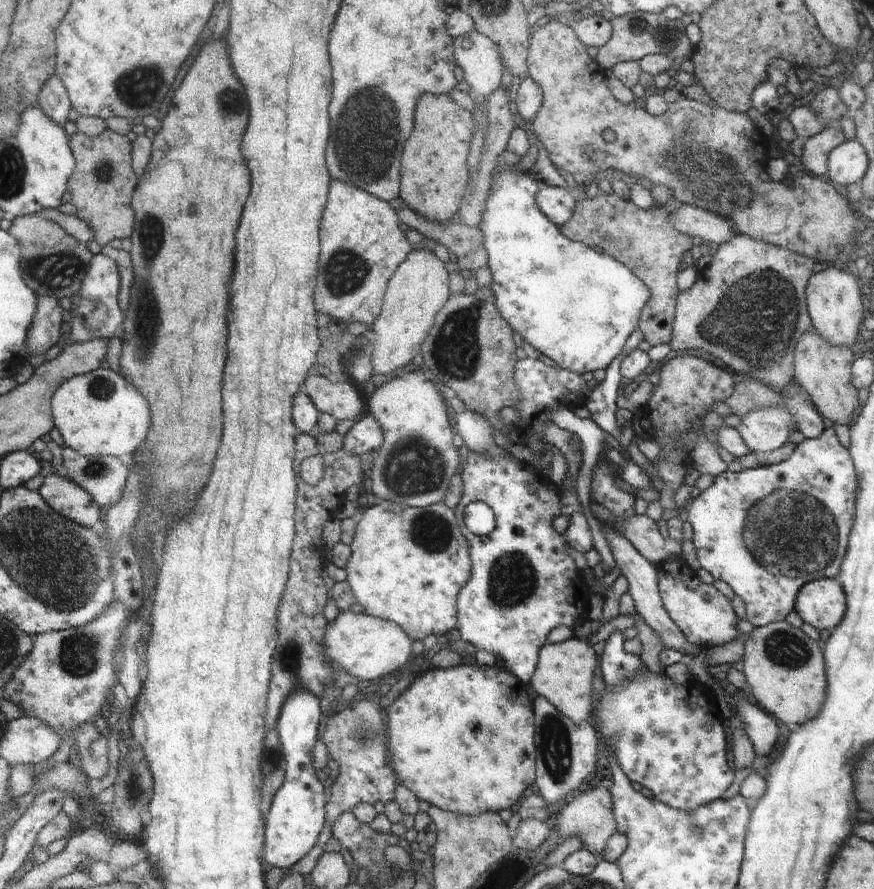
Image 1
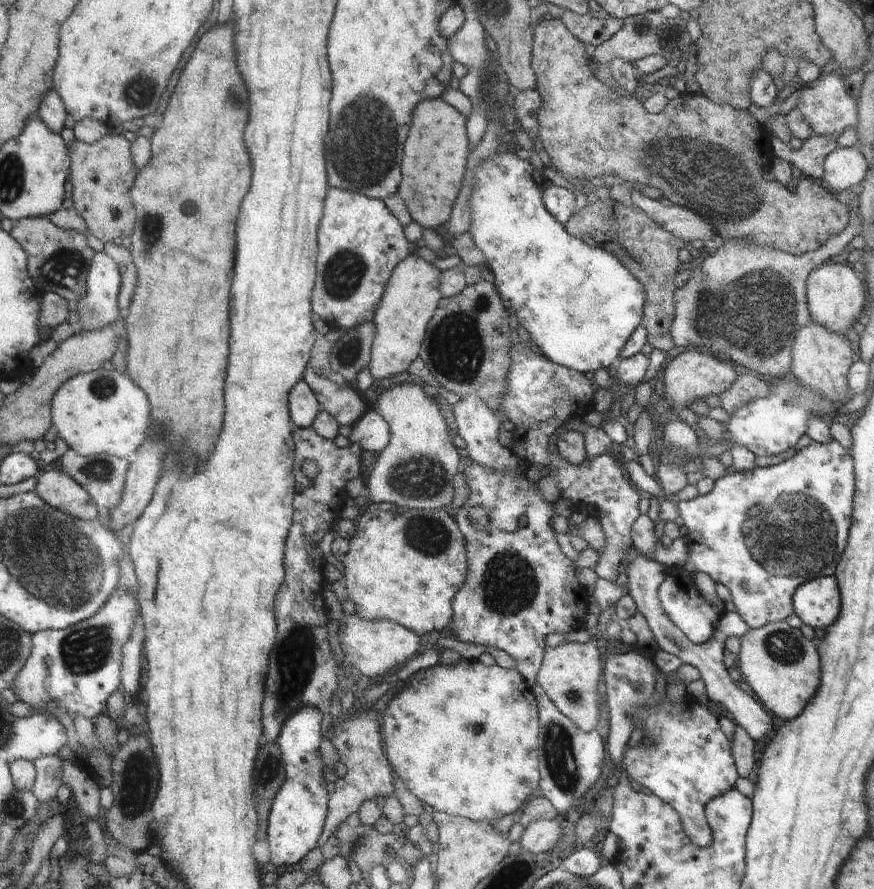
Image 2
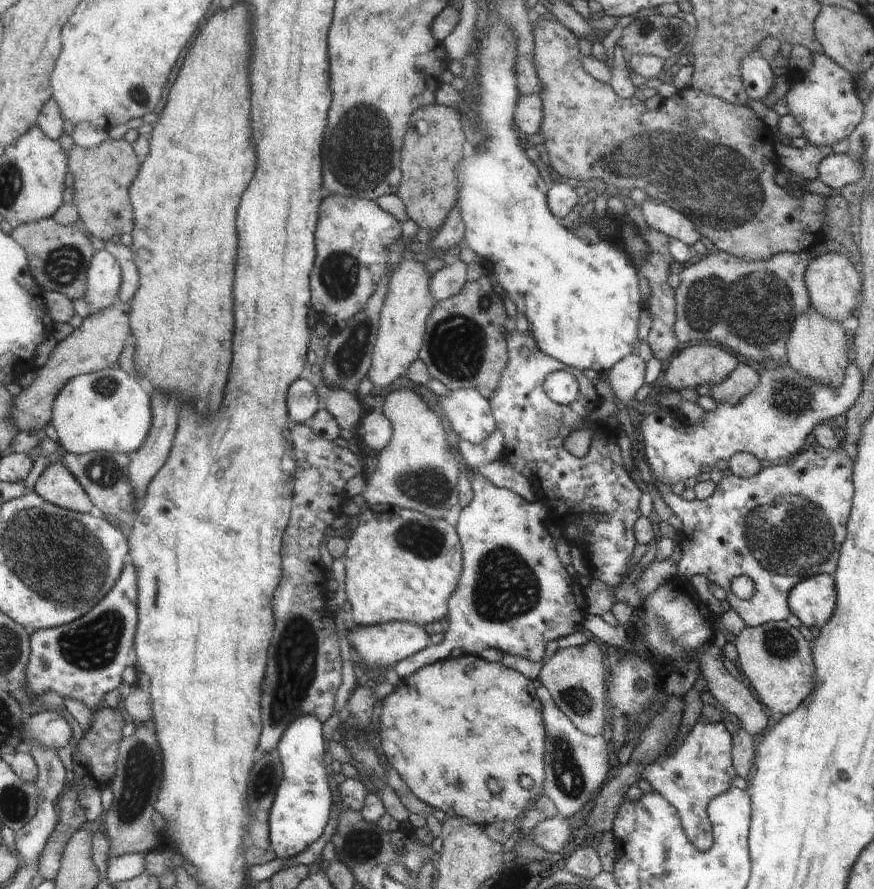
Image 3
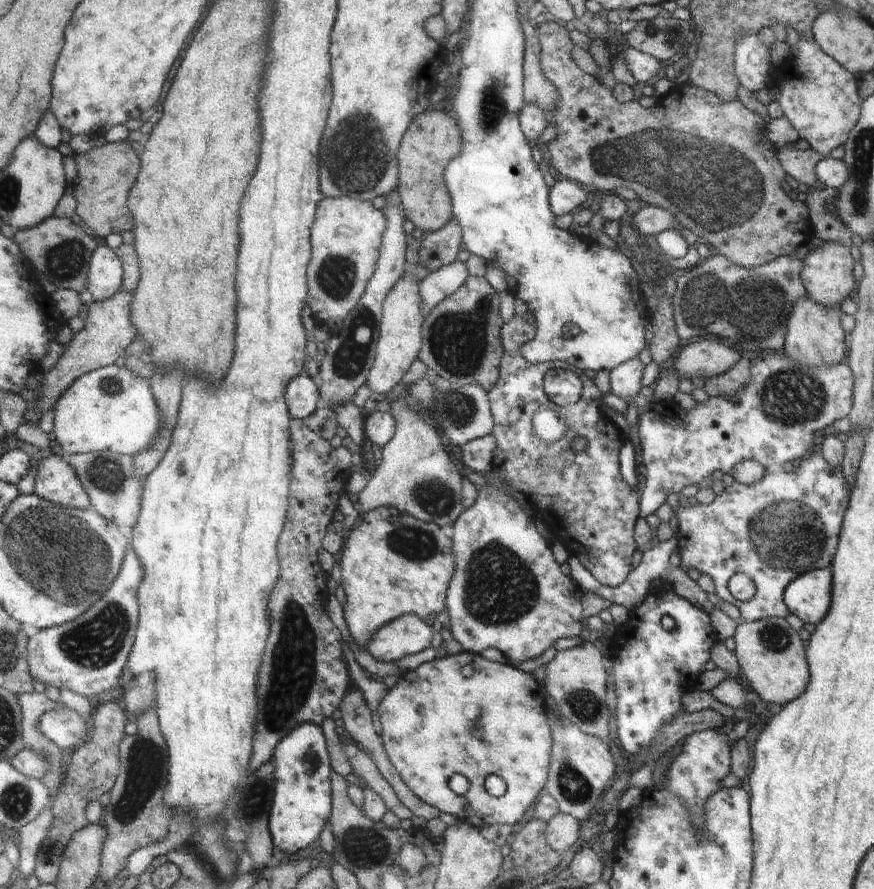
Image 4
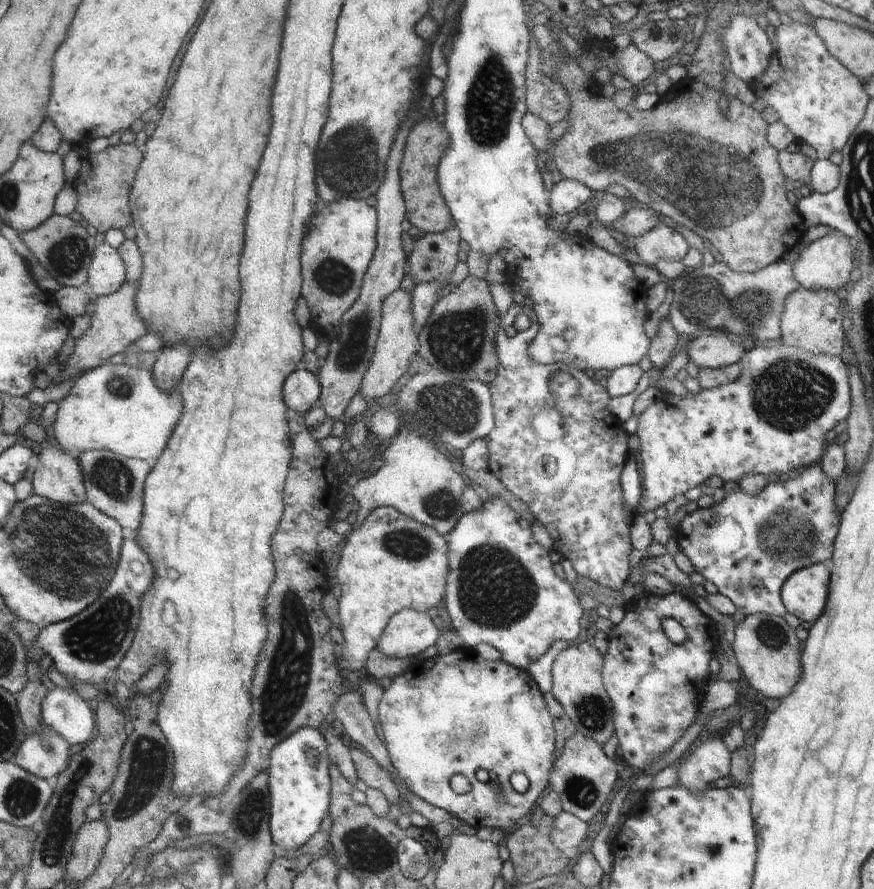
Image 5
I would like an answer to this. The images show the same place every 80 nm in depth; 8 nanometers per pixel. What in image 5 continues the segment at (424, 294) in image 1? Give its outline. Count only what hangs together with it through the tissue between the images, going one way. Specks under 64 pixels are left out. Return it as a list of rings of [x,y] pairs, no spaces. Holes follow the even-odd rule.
[[[398,287],[383,300],[375,353],[364,375],[360,390],[367,400],[388,394],[392,386],[398,382],[398,378],[409,370],[413,358],[419,352],[412,305],[413,294],[402,287]]]

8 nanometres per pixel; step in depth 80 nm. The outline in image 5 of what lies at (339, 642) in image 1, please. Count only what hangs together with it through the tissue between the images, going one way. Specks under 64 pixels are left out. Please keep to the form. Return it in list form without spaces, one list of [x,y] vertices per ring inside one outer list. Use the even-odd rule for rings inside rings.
[[[404,609],[392,616],[377,649],[390,658],[414,658],[434,644],[438,634],[426,613]]]

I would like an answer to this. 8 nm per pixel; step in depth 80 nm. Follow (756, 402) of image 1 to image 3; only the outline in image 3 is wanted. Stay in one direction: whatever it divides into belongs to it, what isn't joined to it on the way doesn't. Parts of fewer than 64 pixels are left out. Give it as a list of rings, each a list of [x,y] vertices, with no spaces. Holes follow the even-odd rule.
[[[745,361],[736,366],[735,373],[720,385],[712,386],[712,398],[717,404],[737,406],[744,396],[750,396],[760,386],[759,371]]]

